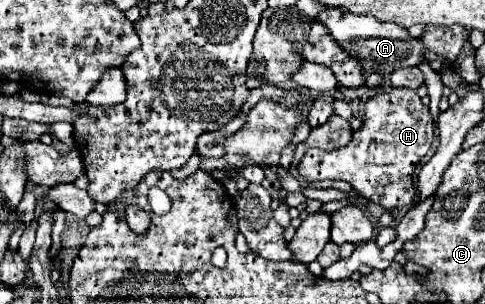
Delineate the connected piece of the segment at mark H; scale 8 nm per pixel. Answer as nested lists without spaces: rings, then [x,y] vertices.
[[[393,89],[375,95],[365,105],[365,123],[353,133],[349,145],[330,152],[309,149],[299,164],[299,174],[307,181],[336,179],[347,181],[353,189],[383,205],[385,209],[409,207],[415,201],[413,171],[415,165],[427,155],[435,139],[435,123],[413,89]]]

